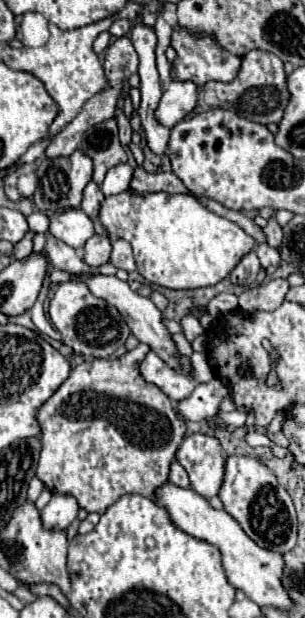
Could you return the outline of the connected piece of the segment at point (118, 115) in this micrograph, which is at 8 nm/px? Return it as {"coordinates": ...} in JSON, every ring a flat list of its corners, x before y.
{"coordinates":[[117,109,115,111,115,121,117,121,117,125,119,125,119,139,121,139,121,143,123,145,129,145,129,141,131,141,131,123,129,123,129,117,123,113,123,109]]}

